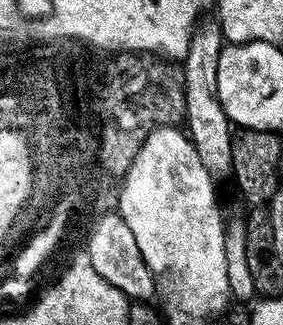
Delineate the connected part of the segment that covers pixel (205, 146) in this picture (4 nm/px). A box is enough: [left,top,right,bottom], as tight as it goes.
[182,26,234,177]

